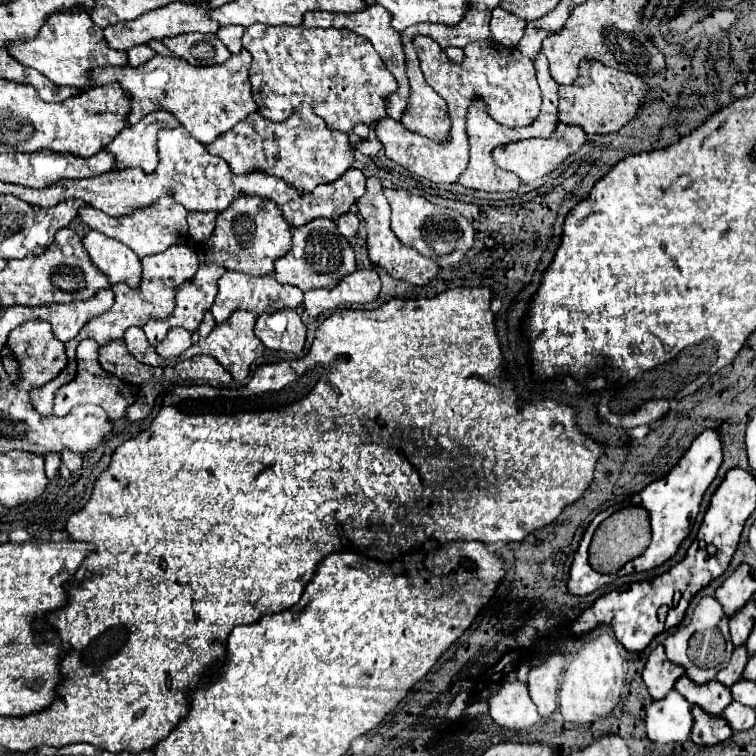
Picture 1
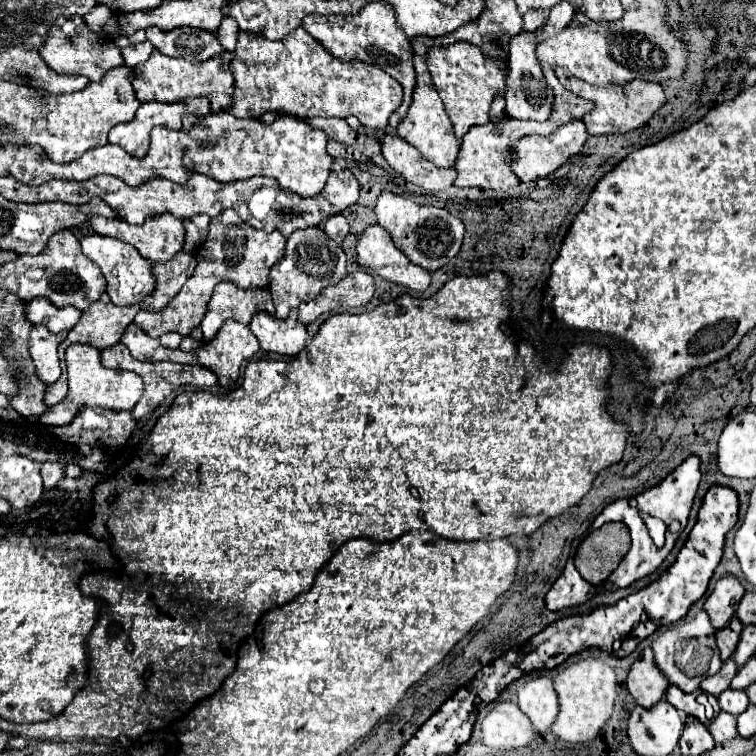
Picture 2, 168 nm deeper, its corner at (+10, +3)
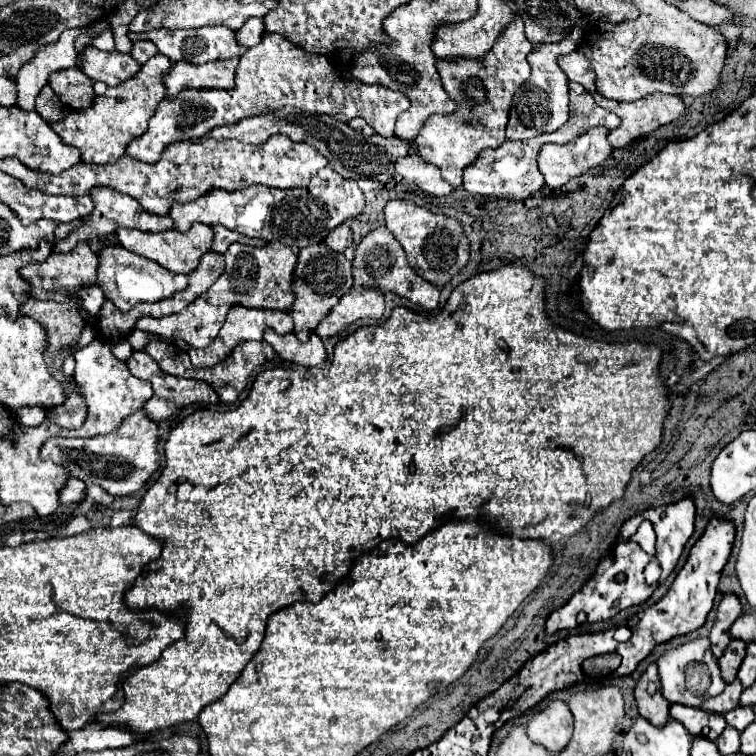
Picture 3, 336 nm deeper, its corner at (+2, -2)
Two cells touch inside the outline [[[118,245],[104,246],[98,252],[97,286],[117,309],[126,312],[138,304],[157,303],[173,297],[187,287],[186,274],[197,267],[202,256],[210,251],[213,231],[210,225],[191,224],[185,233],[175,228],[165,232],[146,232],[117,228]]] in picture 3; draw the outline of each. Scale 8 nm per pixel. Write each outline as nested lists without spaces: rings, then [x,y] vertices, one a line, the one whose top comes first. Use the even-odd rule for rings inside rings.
[[[201,223],[191,224],[185,233],[176,231],[175,228],[165,232],[146,232],[131,228],[117,228],[118,243],[132,253],[138,253],[147,259],[156,261],[159,265],[177,274],[189,274],[197,267],[202,256],[210,251],[213,231],[210,225]]]
[[[120,244],[114,247],[104,246],[98,252],[97,286],[101,287],[106,299],[111,300],[120,311],[130,311],[138,304],[157,303],[169,299],[185,289],[187,284],[186,274],[173,273],[156,261],[132,253]]]

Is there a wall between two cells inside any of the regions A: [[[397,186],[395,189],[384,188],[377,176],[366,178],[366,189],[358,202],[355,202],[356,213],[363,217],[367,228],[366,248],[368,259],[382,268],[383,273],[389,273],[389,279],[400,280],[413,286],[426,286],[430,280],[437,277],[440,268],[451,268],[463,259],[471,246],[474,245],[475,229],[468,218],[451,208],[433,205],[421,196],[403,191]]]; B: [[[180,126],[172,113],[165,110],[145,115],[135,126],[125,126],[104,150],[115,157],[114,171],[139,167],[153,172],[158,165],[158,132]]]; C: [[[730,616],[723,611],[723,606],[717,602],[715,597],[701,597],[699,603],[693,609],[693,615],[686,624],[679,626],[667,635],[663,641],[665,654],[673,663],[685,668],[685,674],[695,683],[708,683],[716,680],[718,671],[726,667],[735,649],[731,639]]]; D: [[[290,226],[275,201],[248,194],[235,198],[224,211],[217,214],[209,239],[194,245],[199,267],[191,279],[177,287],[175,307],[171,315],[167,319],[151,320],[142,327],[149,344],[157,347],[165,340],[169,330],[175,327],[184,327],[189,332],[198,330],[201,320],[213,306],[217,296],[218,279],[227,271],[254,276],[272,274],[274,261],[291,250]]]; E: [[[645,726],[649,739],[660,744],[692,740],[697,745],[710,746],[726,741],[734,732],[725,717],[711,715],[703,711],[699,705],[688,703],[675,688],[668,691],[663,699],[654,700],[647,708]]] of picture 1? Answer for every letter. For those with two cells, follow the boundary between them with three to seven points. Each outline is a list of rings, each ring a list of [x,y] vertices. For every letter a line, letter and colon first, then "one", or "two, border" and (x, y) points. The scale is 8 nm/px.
A: two, border (384, 188), (382, 193), (391, 211), (389, 226), (392, 232), (440, 267)
B: one
C: one
D: one
E: two, border (692, 704), (691, 714), (693, 721), (689, 735), (690, 739)

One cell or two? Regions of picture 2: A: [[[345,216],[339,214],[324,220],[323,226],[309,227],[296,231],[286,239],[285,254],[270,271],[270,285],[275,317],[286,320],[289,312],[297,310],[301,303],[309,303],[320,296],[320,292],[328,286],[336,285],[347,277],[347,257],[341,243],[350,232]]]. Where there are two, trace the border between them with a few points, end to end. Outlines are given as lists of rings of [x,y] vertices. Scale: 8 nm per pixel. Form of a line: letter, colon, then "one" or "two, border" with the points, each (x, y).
A: two, border (322, 226), (322, 230), (330, 238), (340, 243)

